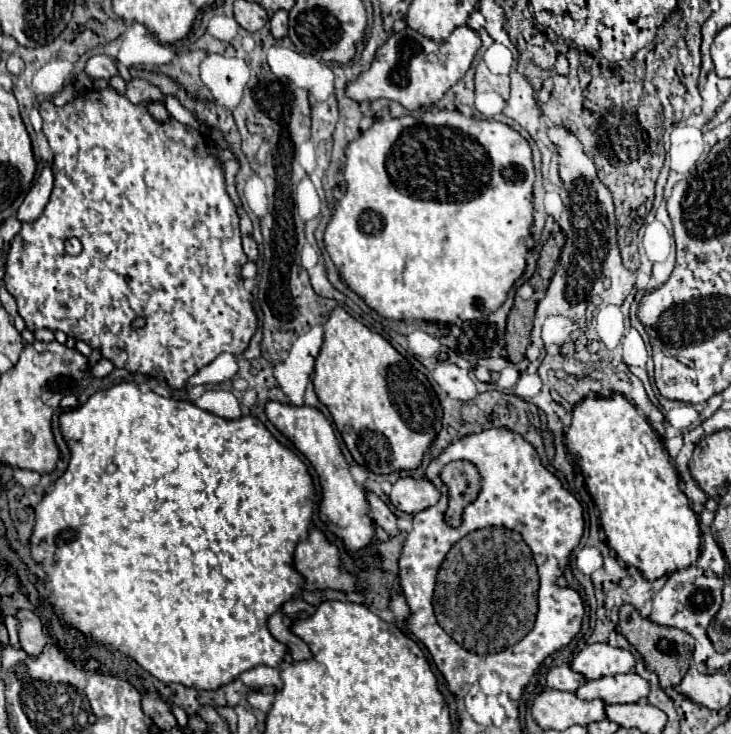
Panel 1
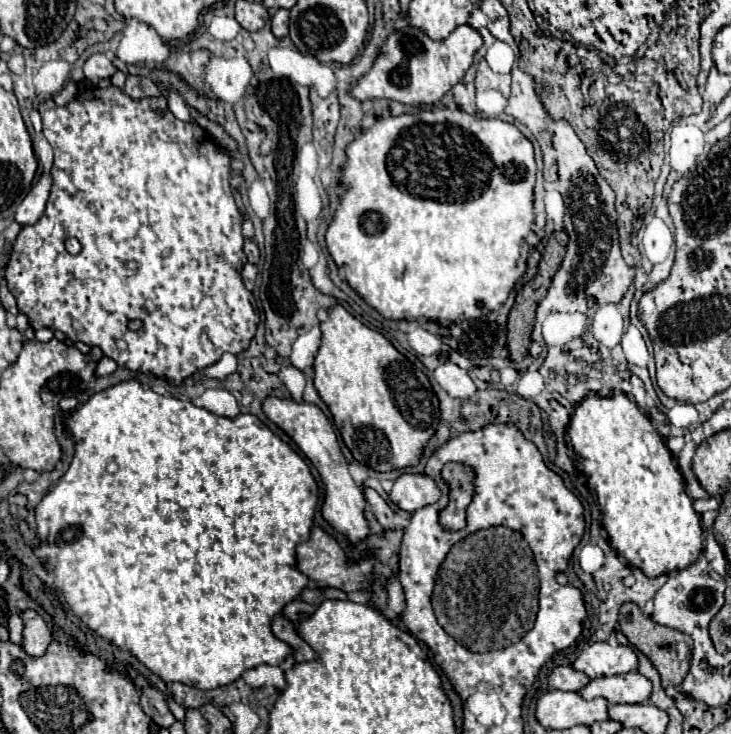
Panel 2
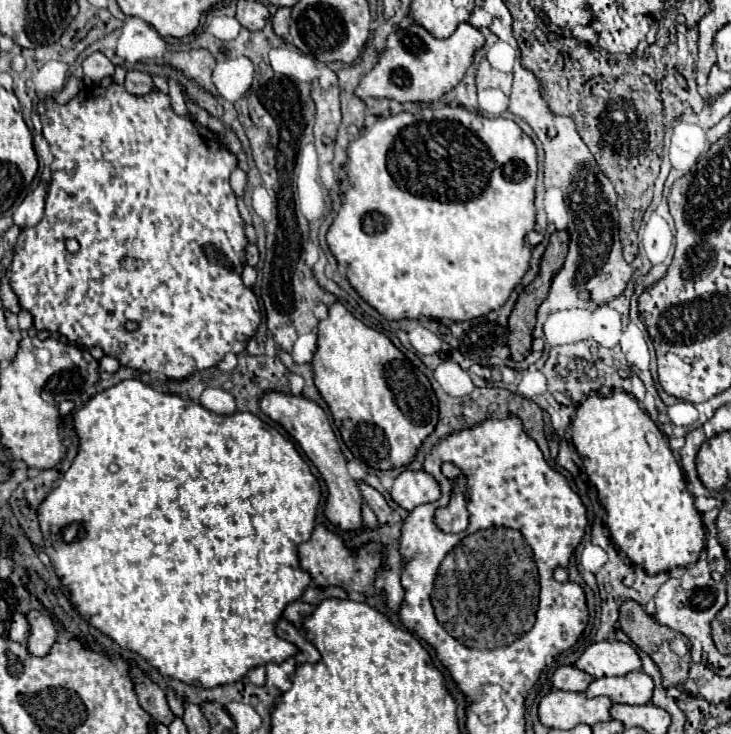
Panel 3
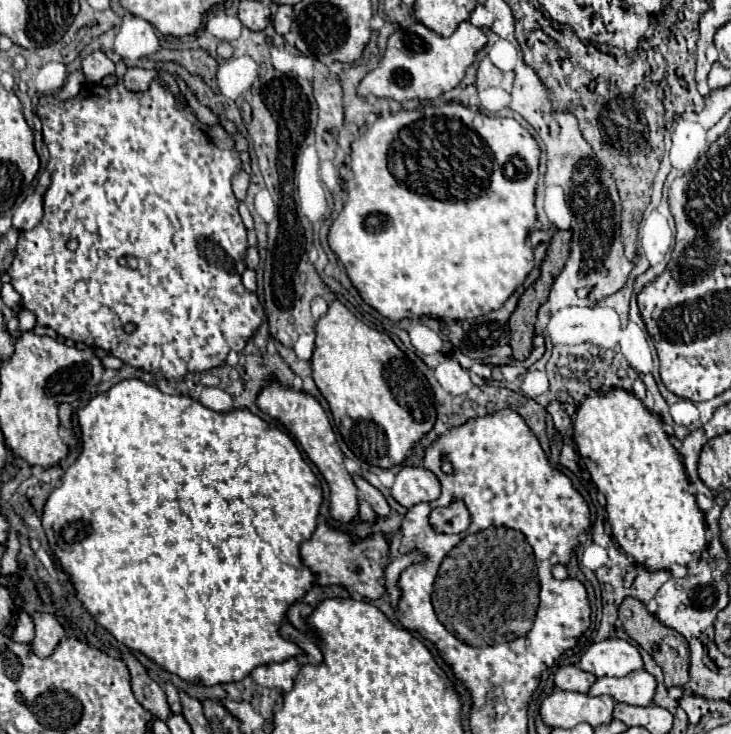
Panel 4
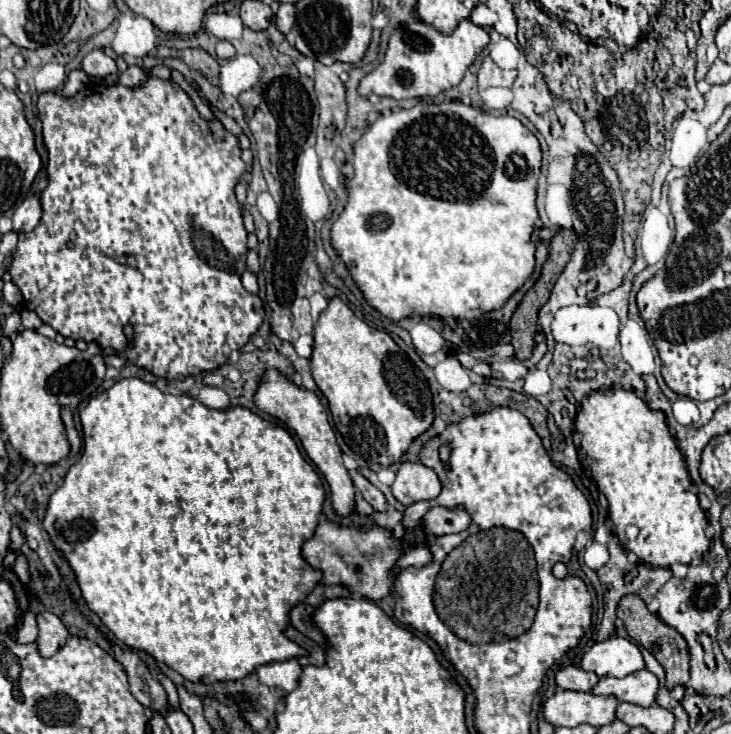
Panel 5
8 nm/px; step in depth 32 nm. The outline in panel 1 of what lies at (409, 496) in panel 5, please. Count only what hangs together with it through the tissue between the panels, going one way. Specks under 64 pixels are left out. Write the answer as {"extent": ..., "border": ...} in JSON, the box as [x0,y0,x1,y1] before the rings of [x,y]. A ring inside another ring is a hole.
{"extent":[390,478,440,514],"border":[[[398,478],[398,482],[392,486],[390,502],[396,510],[406,514],[422,512],[430,506],[434,506],[440,500],[438,490],[428,480],[416,480],[416,478]]]}

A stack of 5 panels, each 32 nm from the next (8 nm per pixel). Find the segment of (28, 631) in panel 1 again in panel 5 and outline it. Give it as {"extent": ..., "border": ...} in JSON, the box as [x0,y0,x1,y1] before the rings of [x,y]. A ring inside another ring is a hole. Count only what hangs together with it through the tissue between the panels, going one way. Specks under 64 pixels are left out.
{"extent":[36,612,68,658],"border":[[[42,612],[36,614],[38,620],[38,638],[36,638],[36,646],[40,656],[48,658],[52,656],[68,638],[68,630],[64,628],[64,624],[58,620],[58,616],[50,614],[50,612]]]}

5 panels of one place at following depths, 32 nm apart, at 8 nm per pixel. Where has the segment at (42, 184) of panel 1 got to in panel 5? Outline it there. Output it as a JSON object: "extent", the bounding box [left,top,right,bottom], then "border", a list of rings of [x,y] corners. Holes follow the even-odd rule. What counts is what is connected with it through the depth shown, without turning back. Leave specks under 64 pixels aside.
{"extent":[14,194,42,232],"border":[[[34,194],[34,196],[30,196],[30,198],[26,198],[20,206],[18,206],[18,210],[14,212],[14,232],[30,232],[30,230],[34,230],[36,226],[38,226],[38,222],[40,222],[40,218],[42,218],[42,204],[40,204],[40,196],[38,194]]]}

